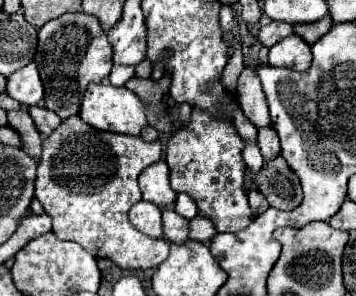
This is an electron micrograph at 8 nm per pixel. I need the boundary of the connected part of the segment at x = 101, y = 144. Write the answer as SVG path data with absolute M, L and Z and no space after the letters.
M72 117L60 123L60 127L44 139L42 159L38 163L36 177L36 199L42 203L44 211L52 217L52 233L58 239L68 239L80 243L94 257L106 257L118 263L122 269L150 269L158 267L170 253L170 243L166 239L150 239L128 221L128 211L136 205L140 197L138 175L148 165L162 159L162 143L144 141L142 137L102 133L86 125L80 117Z

